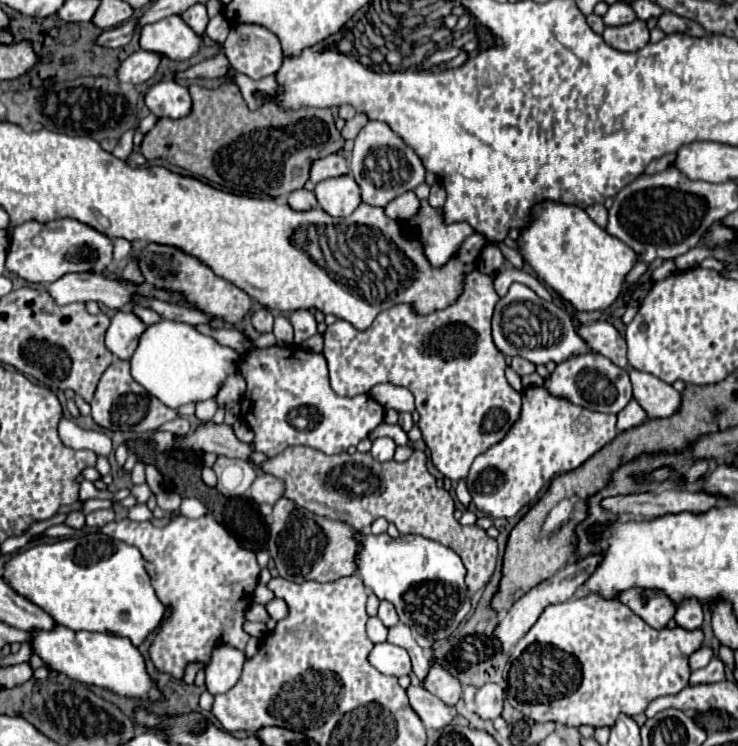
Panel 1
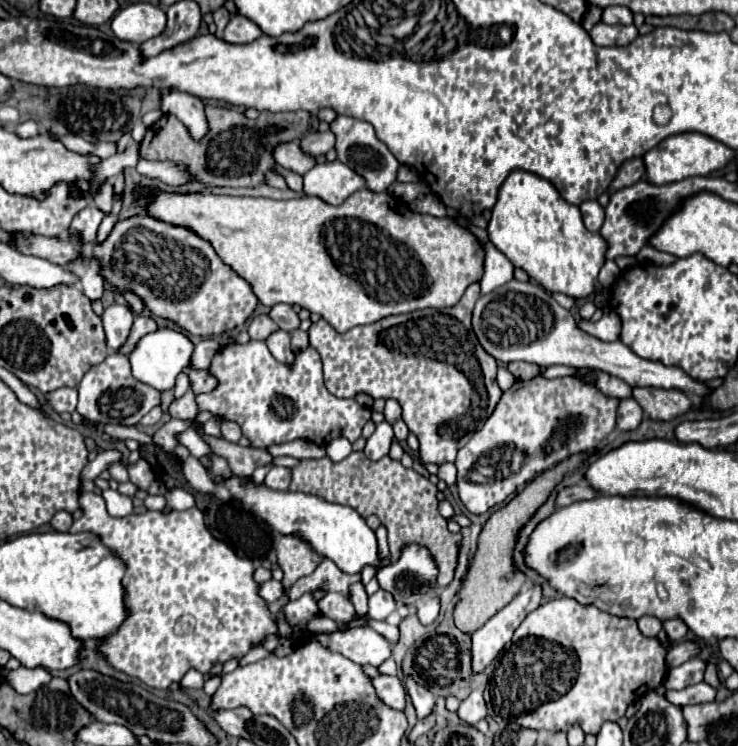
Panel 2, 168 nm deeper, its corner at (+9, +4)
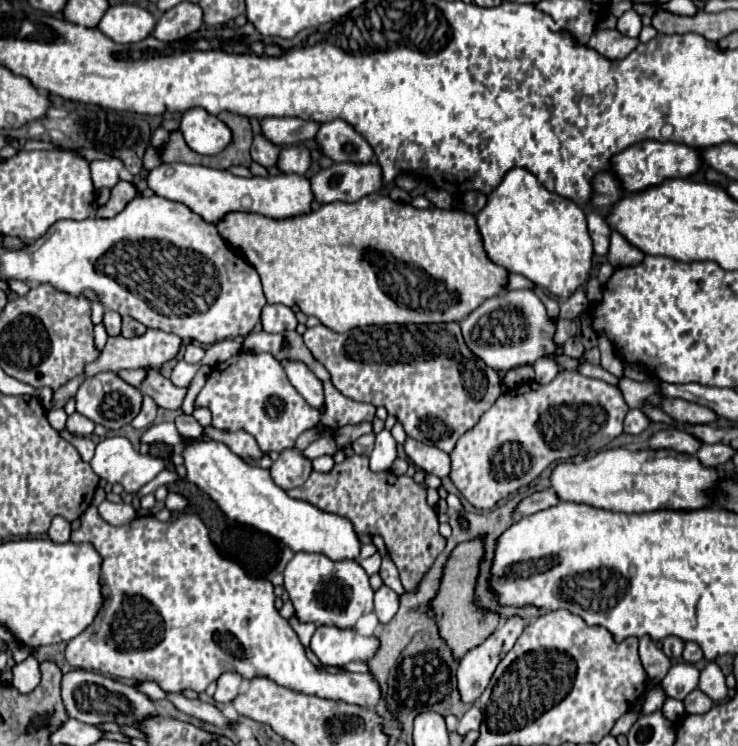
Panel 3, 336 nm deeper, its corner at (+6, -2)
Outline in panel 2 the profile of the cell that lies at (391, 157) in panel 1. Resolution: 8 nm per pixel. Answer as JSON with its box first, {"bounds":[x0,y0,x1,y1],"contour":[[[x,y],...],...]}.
{"bounds":[329,115,399,191],"contour":[[[337,115],[335,121],[329,125],[329,129],[335,135],[335,151],[337,151],[337,159],[345,165],[349,165],[353,171],[357,171],[359,175],[365,177],[367,187],[371,191],[387,191],[387,187],[395,181],[399,163],[393,157],[393,153],[385,147],[385,143],[381,143],[375,137],[375,131],[369,123],[361,121],[361,119],[353,119],[347,115]]]}

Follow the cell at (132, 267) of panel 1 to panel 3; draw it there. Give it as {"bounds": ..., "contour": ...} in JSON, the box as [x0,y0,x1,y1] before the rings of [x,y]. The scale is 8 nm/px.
{"bounds":[122,317,146,337],"contour":[[[132,317],[122,319],[122,335],[124,337],[136,337],[136,335],[142,335],[144,331],[146,331],[146,327],[140,325],[140,321],[136,321]]]}

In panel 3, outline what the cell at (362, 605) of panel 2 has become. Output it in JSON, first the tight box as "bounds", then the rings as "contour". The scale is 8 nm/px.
{"bounds":[284,553,374,629],"contour":[[[296,553],[288,569],[284,569],[284,587],[290,593],[300,621],[348,629],[354,627],[362,615],[372,613],[374,591],[370,589],[366,571],[356,561],[330,561],[318,553]]]}

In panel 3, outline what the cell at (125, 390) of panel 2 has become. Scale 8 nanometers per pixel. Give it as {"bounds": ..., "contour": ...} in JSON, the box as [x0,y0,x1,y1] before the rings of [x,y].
{"bounds":[76,371,142,429],"contour":[[[104,371],[104,373],[96,373],[94,377],[88,377],[78,387],[78,393],[76,393],[76,411],[98,425],[104,425],[106,429],[120,429],[124,425],[130,425],[132,419],[140,413],[140,409],[142,409],[140,389],[134,385],[128,385],[114,371]]]}

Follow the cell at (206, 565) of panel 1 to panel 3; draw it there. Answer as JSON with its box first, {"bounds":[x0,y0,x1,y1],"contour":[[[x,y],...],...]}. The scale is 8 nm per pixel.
{"bounds":[66,505,382,707],"contour":[[[90,505],[82,513],[80,523],[80,529],[72,531],[70,541],[90,541],[102,555],[100,583],[104,591],[104,607],[84,633],[68,641],[66,659],[72,667],[110,673],[112,677],[120,679],[156,681],[168,693],[178,693],[182,689],[200,693],[206,691],[206,687],[222,673],[236,671],[244,679],[266,675],[284,687],[324,699],[346,701],[362,707],[376,707],[380,703],[382,689],[372,673],[346,671],[328,675],[316,671],[316,667],[304,655],[300,639],[274,607],[274,585],[268,579],[250,577],[238,563],[220,557],[218,549],[208,537],[206,525],[196,513],[182,513],[168,523],[146,515],[136,517],[128,525],[114,527],[100,517],[94,505]]]}

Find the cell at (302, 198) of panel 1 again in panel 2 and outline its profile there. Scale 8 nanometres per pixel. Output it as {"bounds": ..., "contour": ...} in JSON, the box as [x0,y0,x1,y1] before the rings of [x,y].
{"bounds":[275,167,303,191],"contour":[[[275,167],[275,171],[285,179],[285,183],[287,183],[289,189],[303,191],[303,179],[301,179],[301,175],[297,175],[297,173],[289,171],[289,169],[283,169],[283,167]]]}

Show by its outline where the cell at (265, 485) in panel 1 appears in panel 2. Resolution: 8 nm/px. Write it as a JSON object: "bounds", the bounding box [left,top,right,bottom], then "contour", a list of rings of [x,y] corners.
{"bounds":[265,467,291,491],"contour":[[[273,467],[267,477],[265,477],[265,485],[273,487],[277,491],[285,491],[291,483],[291,469],[289,467]]]}

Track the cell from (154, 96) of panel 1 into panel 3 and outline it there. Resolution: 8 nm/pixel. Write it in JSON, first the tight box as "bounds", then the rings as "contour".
{"bounds":[180,107,230,155],"contour":[[[192,107],[182,115],[180,131],[188,147],[200,155],[216,155],[230,143],[230,129],[214,115]]]}

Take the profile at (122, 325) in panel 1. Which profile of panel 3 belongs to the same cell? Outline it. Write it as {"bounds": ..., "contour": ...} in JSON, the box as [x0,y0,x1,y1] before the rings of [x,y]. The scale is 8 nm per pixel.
{"bounds":[104,311,122,337],"contour":[[[106,311],[106,315],[104,315],[104,327],[106,327],[106,331],[108,331],[110,337],[120,335],[122,317],[120,317],[116,311]]]}

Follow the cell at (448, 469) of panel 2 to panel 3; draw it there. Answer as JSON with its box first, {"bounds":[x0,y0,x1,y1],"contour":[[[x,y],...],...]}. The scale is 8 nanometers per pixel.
{"bounds":[404,437,450,477],"contour":[[[406,437],[404,441],[404,451],[408,455],[408,459],[418,465],[420,469],[436,475],[436,477],[448,477],[450,475],[450,455],[436,449],[436,447],[428,447],[412,437]]]}

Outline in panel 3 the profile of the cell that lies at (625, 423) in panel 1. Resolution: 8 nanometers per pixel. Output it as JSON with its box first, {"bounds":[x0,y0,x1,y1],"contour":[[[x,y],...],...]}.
{"bounds":[624,409,650,435],"contour":[[[630,409],[626,419],[624,419],[624,433],[640,435],[648,427],[648,423],[650,421],[644,417],[644,413],[640,409]]]}

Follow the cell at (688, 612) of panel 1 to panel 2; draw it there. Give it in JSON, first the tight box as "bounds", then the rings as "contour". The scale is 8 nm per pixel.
{"bounds":[663,619,687,643],"contour":[[[681,619],[663,621],[663,629],[665,629],[665,633],[667,633],[667,637],[669,637],[671,643],[679,643],[687,635],[687,627],[685,627],[685,623],[681,623]]]}

